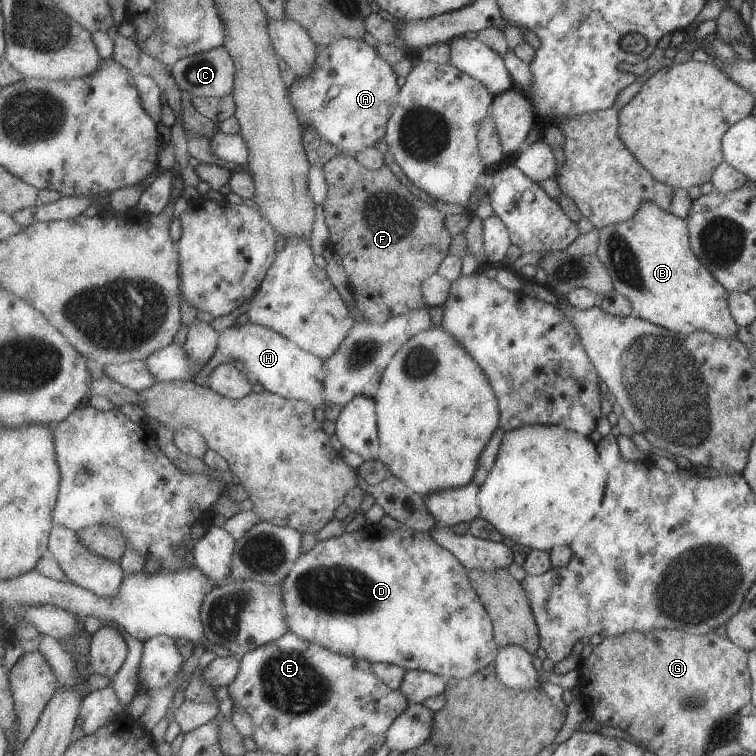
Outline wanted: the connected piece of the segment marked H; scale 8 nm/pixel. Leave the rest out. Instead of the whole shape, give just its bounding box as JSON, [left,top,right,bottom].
[218,321,329,408]

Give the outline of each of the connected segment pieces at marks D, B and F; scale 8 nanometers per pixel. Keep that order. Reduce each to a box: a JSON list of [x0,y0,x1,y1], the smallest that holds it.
[[282,523,500,679],[594,202,739,338],[323,154,453,324]]

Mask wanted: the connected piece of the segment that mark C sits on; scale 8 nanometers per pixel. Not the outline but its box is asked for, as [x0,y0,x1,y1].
[171,45,236,97]

